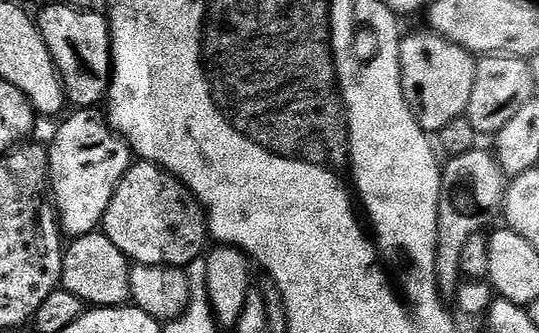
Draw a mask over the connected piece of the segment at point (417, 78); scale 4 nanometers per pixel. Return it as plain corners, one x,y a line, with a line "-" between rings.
431,31
412,33
400,42
400,82
406,103
418,119
424,132
439,134
450,119
458,119
468,112
470,91
474,91
477,58
444,37

